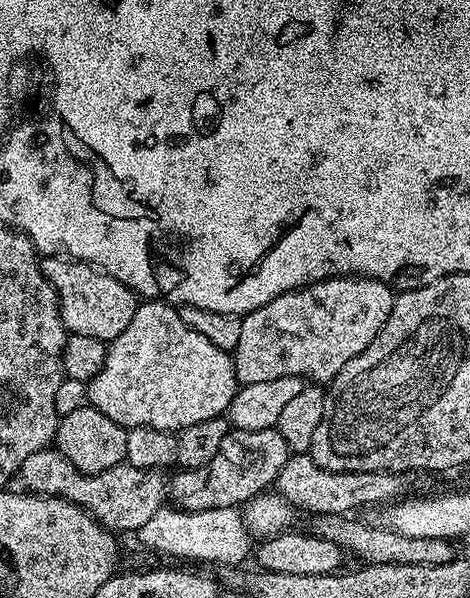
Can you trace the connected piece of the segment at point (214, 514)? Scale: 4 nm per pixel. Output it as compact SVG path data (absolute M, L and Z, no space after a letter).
M164 508L157 511L137 532L139 542L147 550L189 558L195 562L212 562L218 568L239 568L244 565L247 553L252 553L253 535L247 529L242 509L209 508L205 512L189 512L178 508Z

